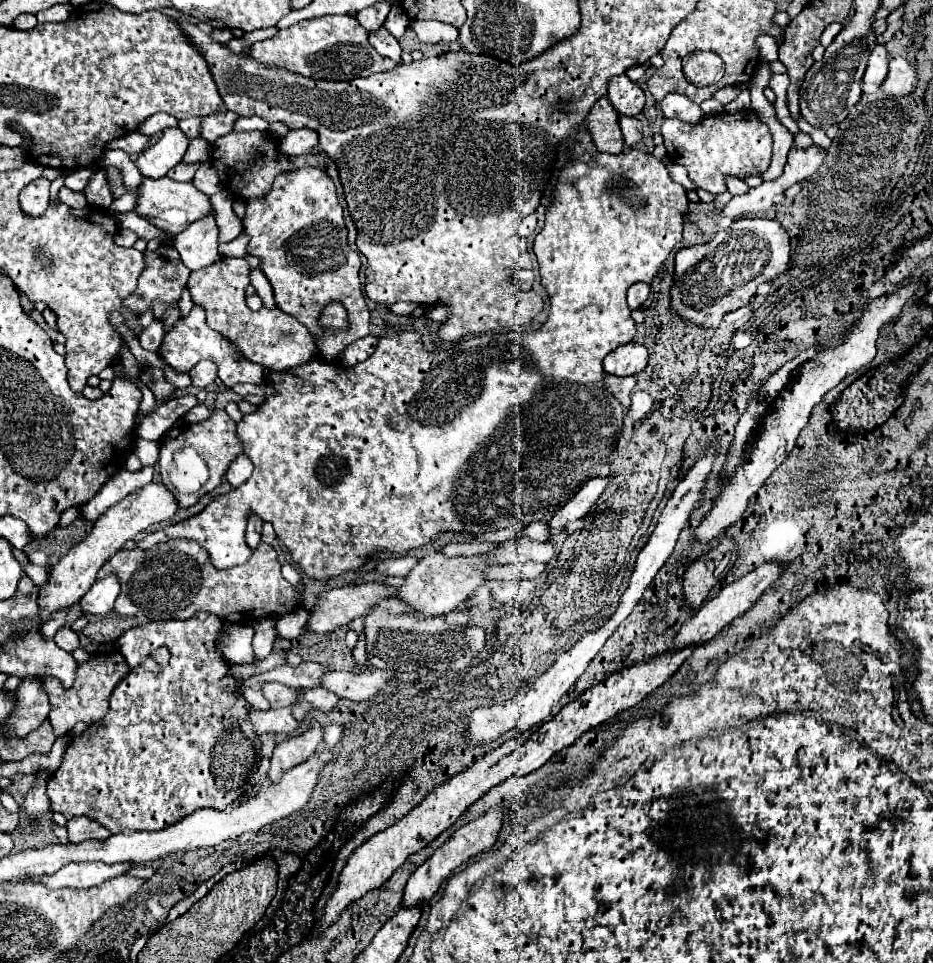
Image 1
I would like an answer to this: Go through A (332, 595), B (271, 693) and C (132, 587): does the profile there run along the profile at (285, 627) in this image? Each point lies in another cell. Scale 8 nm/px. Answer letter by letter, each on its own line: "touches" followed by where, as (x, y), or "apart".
A: touches (307, 621)
B: apart
C: touches (289, 611)

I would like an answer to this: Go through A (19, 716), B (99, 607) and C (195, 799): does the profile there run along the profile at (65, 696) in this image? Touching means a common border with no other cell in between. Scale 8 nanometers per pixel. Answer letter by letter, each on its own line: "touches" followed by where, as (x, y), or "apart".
A: touches (47, 696)
B: apart
C: touches (117, 684)

